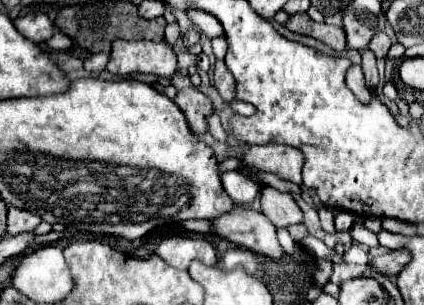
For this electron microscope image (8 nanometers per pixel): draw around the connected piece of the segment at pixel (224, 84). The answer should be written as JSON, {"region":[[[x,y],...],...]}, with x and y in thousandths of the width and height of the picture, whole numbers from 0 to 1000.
{"region":[[[512,197],[507,236],[502,236],[502,262],[507,262],[507,289],[517,295],[517,308],[521,308],[526,328],[535,328],[535,334],[554,328],[554,256],[550,256],[550,243],[535,230],[531,203]]]}

